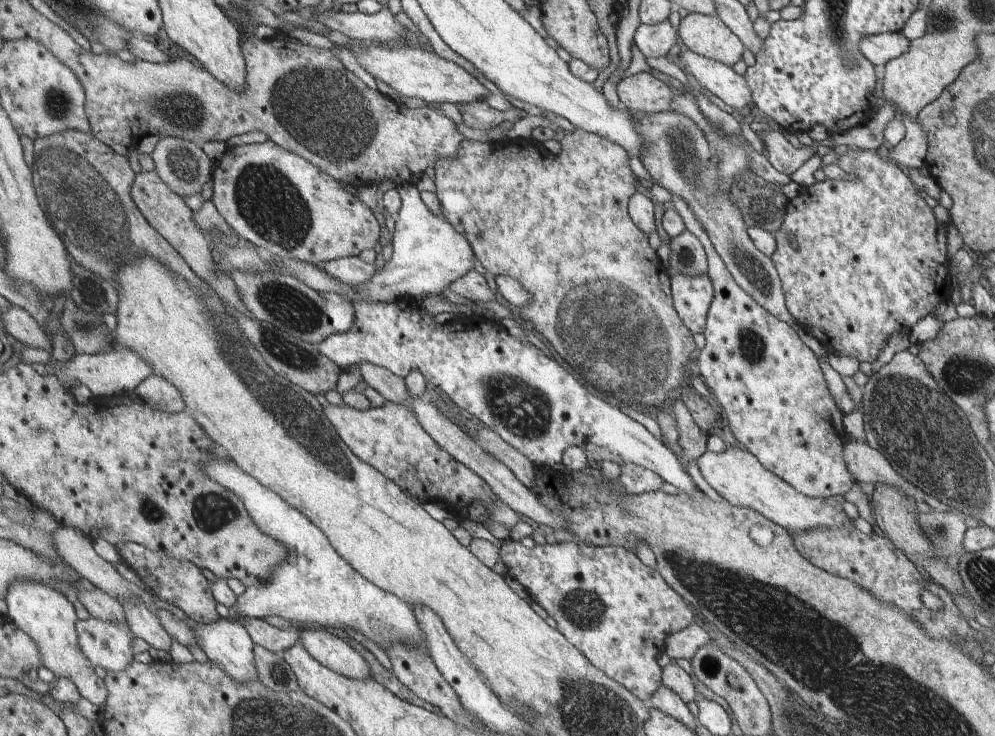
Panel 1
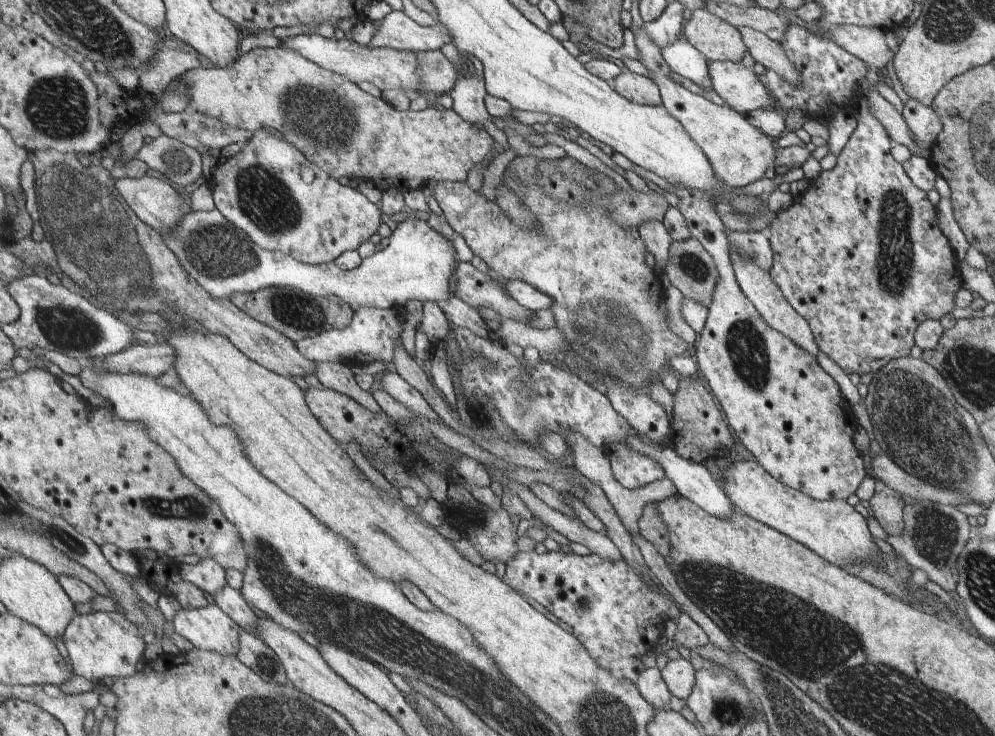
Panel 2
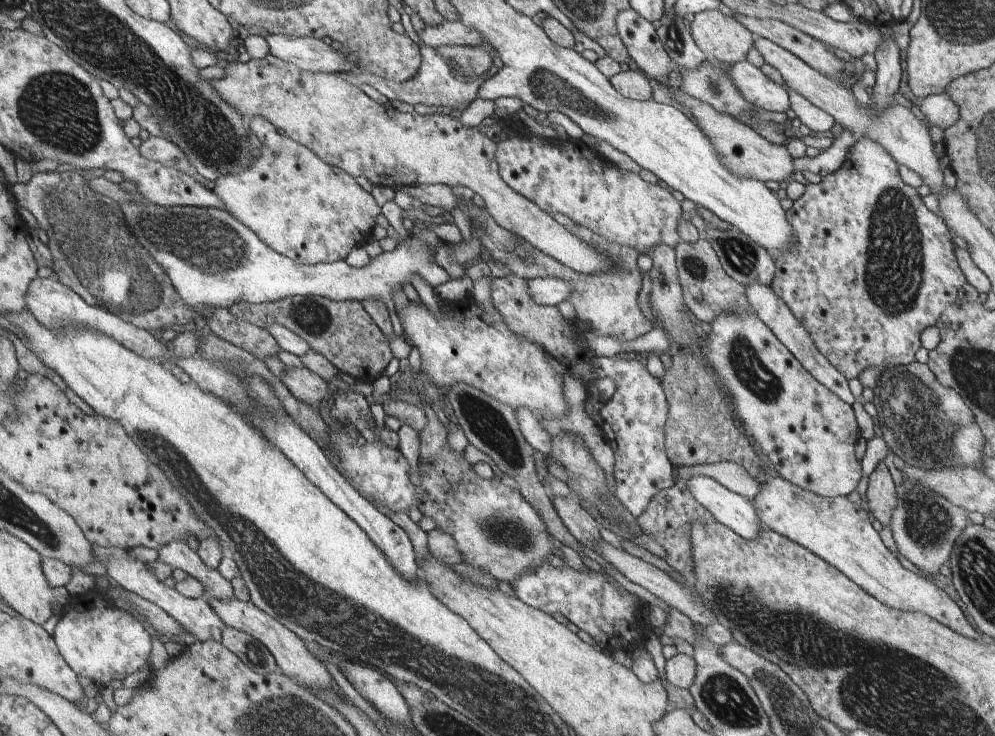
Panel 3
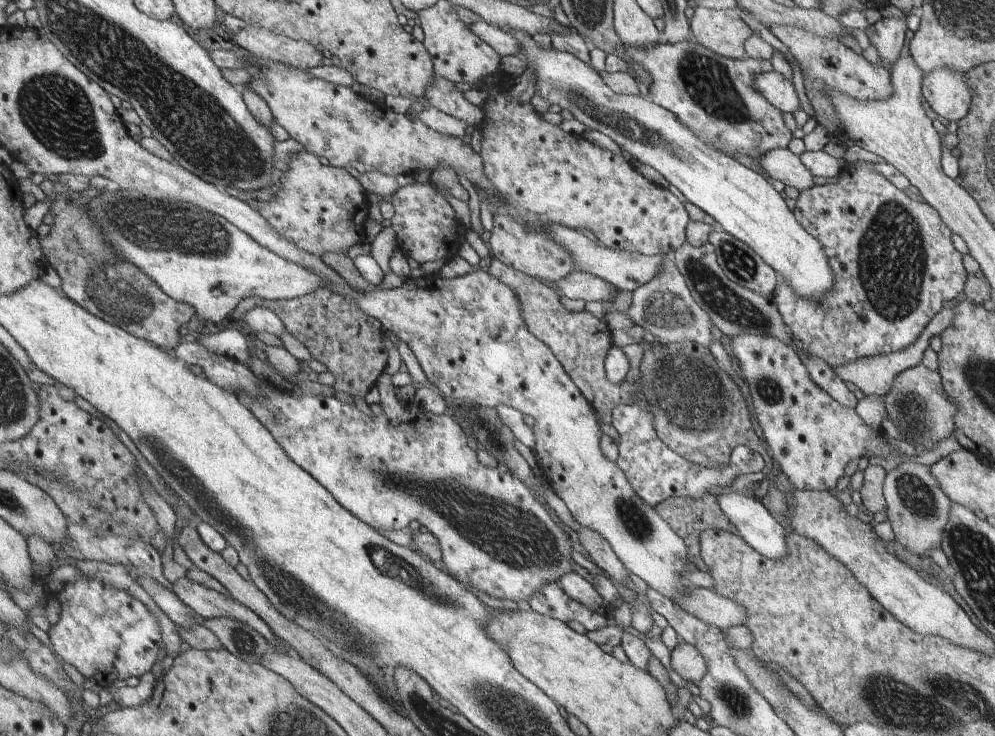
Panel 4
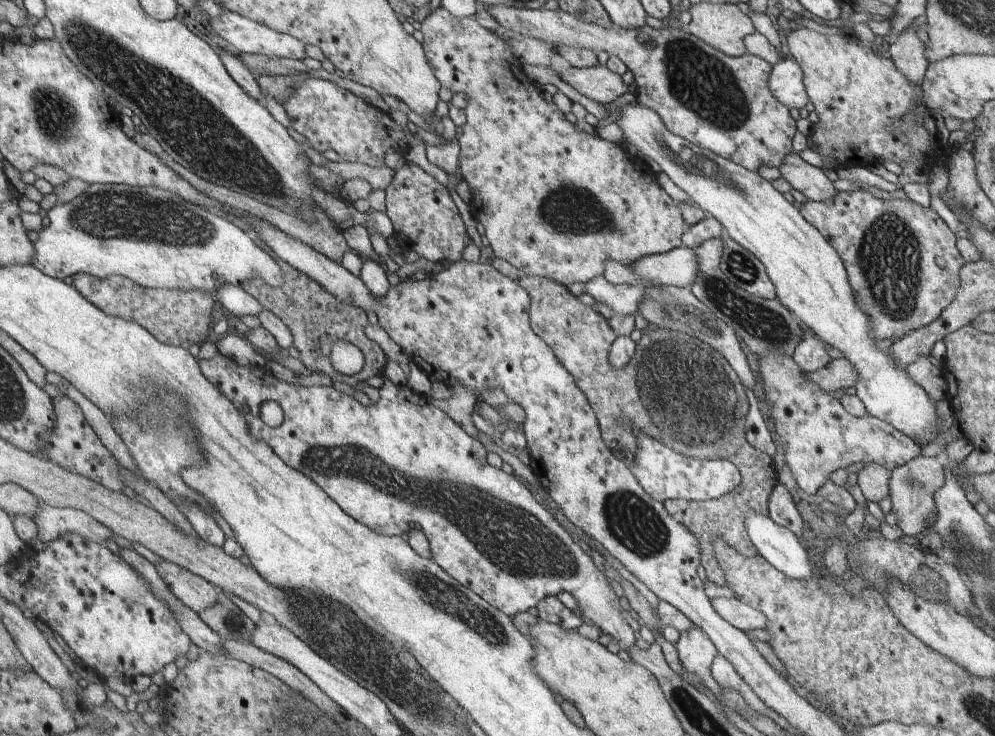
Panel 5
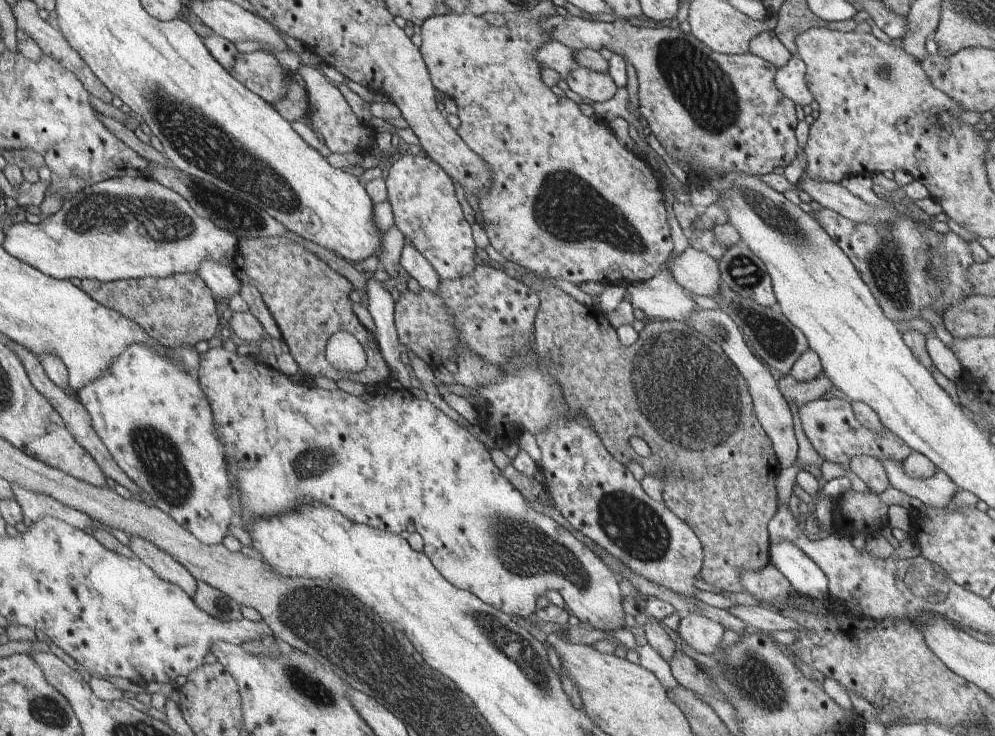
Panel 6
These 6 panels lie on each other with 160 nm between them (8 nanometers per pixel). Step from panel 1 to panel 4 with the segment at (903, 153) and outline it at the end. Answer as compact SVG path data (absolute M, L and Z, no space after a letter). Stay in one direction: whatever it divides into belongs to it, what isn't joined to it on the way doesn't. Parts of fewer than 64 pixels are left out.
M936 68L923 77L923 97L932 111L949 123L964 119L972 106L972 90L964 75L954 68Z

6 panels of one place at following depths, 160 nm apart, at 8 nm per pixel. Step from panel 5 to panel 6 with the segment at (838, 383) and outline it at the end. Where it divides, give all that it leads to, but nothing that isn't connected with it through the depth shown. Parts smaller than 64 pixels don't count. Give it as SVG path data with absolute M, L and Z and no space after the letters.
M824 374L804 382L797 382L792 376L782 377L778 378L777 385L783 398L795 400L798 407L823 397L828 391L835 391L832 381Z

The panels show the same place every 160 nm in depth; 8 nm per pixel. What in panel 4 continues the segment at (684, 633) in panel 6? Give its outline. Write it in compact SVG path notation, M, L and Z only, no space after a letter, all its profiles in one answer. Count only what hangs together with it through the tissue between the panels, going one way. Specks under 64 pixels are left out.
M678 644L672 654L672 670L689 682L701 682L708 672L708 664L700 650L690 644Z

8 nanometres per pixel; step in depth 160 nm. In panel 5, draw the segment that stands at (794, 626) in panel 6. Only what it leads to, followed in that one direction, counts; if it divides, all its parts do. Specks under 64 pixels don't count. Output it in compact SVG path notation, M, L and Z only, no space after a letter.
M714 598L711 600L714 610L731 626L747 633L758 629L766 629L768 620L764 614L752 609L737 598Z

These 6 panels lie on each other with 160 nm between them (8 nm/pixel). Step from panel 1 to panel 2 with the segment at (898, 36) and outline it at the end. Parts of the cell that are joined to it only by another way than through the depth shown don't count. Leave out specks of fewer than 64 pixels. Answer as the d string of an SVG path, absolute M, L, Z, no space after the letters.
M840 25L831 31L831 39L845 51L872 68L880 69L895 57L900 40L893 29Z

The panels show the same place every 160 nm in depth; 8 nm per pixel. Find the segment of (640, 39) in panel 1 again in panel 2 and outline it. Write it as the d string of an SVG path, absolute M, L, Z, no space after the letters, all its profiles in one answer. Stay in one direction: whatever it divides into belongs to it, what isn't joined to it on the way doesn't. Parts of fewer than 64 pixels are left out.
M674 1L656 20L643 24L646 34L660 50L674 44L682 36L685 25L682 17L683 9L686 7L678 1Z

